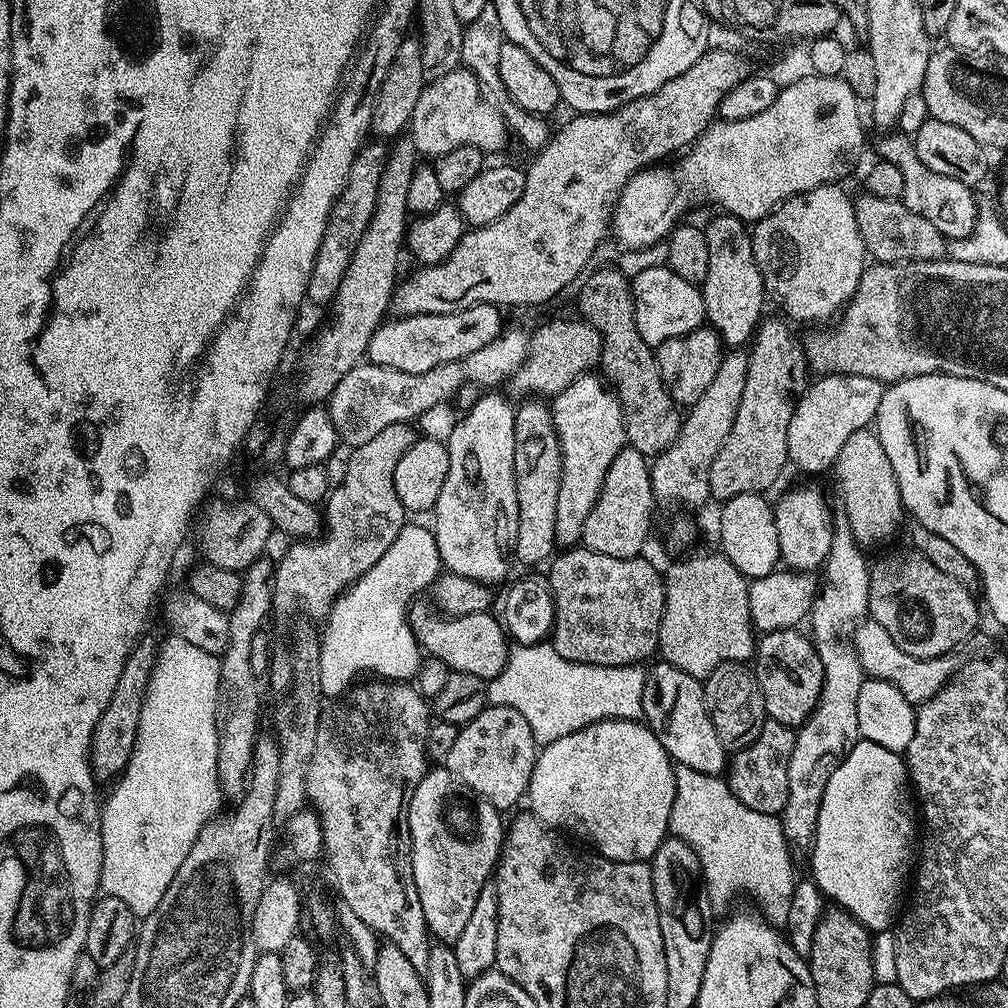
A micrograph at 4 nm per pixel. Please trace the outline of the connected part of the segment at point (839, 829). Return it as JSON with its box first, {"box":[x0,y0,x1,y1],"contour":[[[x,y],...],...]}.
{"box":[810,738,918,934],"contour":[[[863,738],[852,747],[850,754],[846,754],[834,774],[830,774],[830,782],[826,782],[826,794],[822,794],[822,806],[818,810],[816,833],[810,849],[810,879],[821,897],[829,896],[835,907],[851,914],[872,934],[889,931],[897,923],[898,913],[901,911],[900,899],[904,896],[904,887],[907,884],[909,887],[910,877],[914,872],[918,820],[917,817],[916,820],[912,817],[912,808],[914,812],[905,757],[894,750],[886,750],[886,746],[878,746],[878,742]]]}

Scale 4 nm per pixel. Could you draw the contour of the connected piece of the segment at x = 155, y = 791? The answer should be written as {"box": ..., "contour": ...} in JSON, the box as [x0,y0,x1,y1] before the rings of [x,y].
{"box":[100,635,222,918],"contour":[[[169,635],[167,639],[165,644],[159,645],[156,653],[156,665],[150,674],[150,686],[146,686],[146,698],[142,702],[142,718],[138,722],[138,734],[132,756],[128,760],[128,765],[124,767],[124,771],[115,781],[115,784],[117,783],[116,789],[109,794],[108,800],[106,796],[100,810],[100,829],[102,830],[102,846],[104,847],[100,887],[103,895],[122,898],[122,902],[126,902],[126,906],[130,906],[133,916],[137,918],[149,916],[158,906],[158,902],[162,902],[162,894],[166,894],[166,886],[170,886],[170,882],[174,882],[174,874],[178,874],[178,866],[182,866],[182,862],[186,862],[186,854],[190,854],[190,846],[194,846],[202,826],[206,826],[208,821],[221,811],[222,793],[218,778],[220,725],[216,719],[216,703],[220,693],[220,657],[206,654],[206,650],[193,646],[181,636]]]}

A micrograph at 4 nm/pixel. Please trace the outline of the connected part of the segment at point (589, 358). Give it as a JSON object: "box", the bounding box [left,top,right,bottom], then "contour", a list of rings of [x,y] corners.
{"box":[506,318,602,398],"contour":[[[583,318],[576,320],[552,320],[530,336],[528,356],[524,365],[506,381],[506,388],[513,397],[551,398],[557,396],[570,382],[591,373],[599,365],[602,354],[600,331]]]}

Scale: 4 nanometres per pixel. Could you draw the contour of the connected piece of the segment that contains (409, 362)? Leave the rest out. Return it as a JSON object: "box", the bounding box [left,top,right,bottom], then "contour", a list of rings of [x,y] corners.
{"box":[367,304,506,374],"contour":[[[476,304],[473,308],[450,314],[423,312],[417,316],[389,319],[374,330],[367,359],[378,366],[402,370],[406,374],[426,374],[426,370],[434,370],[434,366],[461,360],[474,354],[474,350],[482,350],[486,342],[494,342],[506,324],[500,312],[495,304]]]}

